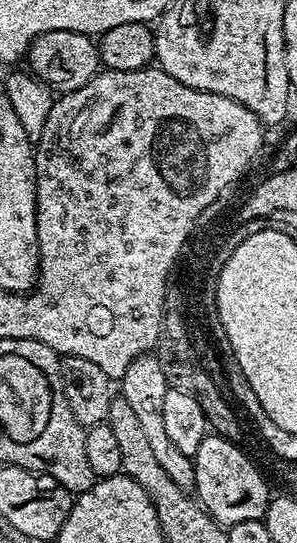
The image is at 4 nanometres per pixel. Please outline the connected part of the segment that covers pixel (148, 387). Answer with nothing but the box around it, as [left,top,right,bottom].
[121,354,195,493]

